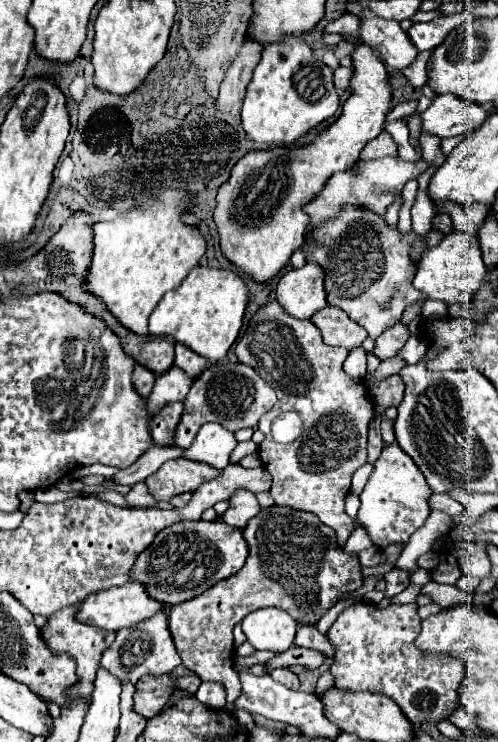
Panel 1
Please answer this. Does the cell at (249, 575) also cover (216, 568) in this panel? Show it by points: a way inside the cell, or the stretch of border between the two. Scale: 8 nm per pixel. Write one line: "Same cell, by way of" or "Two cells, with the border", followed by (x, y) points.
Two cells, with the border (168, 608), (201, 596), (209, 587), (214, 587), (220, 580), (232, 577), (244, 567), (248, 557), (248, 545), (246, 540), (244, 540), (242, 531)

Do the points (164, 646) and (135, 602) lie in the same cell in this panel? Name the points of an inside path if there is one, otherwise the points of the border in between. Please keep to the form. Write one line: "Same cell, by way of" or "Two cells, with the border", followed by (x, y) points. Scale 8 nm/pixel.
Two cells, with the border (116, 633), (119, 629), (134, 627), (134, 624), (143, 623), (144, 620), (149, 620), (151, 617), (157, 615), (159, 611), (163, 611), (164, 608)

